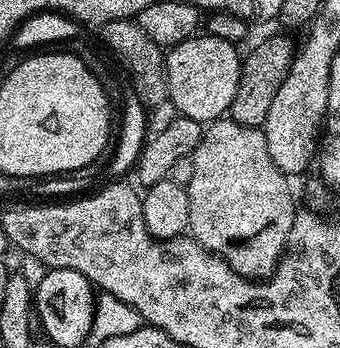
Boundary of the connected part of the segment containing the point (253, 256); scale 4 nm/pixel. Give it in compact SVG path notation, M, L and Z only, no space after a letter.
M228 117L215 119L202 132L200 145L196 145L192 161L192 181L188 181L189 234L201 247L221 257L231 269L246 279L261 281L275 274L286 239L294 224L296 206L290 192L291 180L272 161L268 153L266 132L262 127L240 125Z

